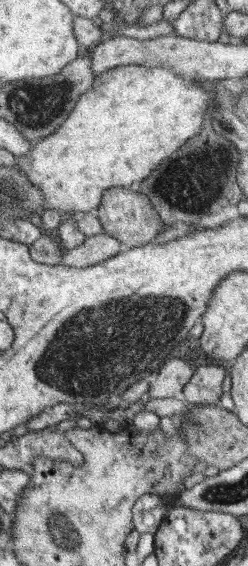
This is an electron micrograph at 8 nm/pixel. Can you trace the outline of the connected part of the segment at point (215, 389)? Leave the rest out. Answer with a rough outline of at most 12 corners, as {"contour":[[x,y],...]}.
{"contour":[[211,361],[183,388],[190,407],[220,404],[226,370]]}

